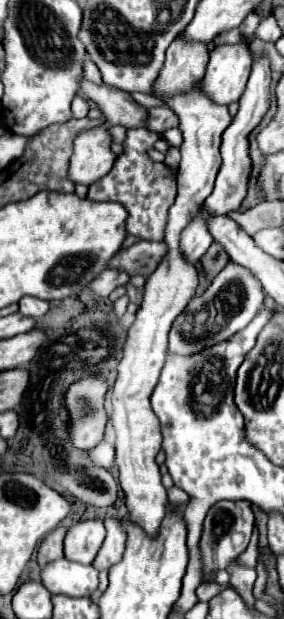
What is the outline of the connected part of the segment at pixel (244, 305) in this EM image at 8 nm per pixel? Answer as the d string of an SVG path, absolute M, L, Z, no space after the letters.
M229 263L213 281L213 285L199 297L189 301L189 307L175 319L169 331L169 351L173 353L197 353L199 349L211 347L219 341L229 339L243 327L247 327L253 317L261 311L265 301L263 289L247 269L241 269L235 263Z

